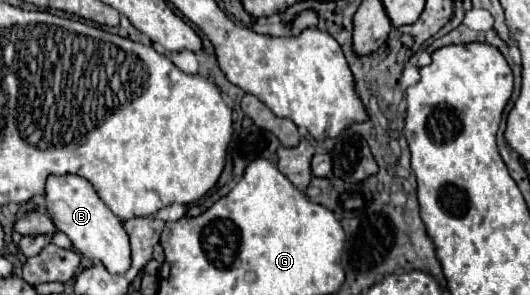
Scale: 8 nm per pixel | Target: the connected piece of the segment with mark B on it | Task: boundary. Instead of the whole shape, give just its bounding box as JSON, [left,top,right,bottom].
[46,175,130,273]

